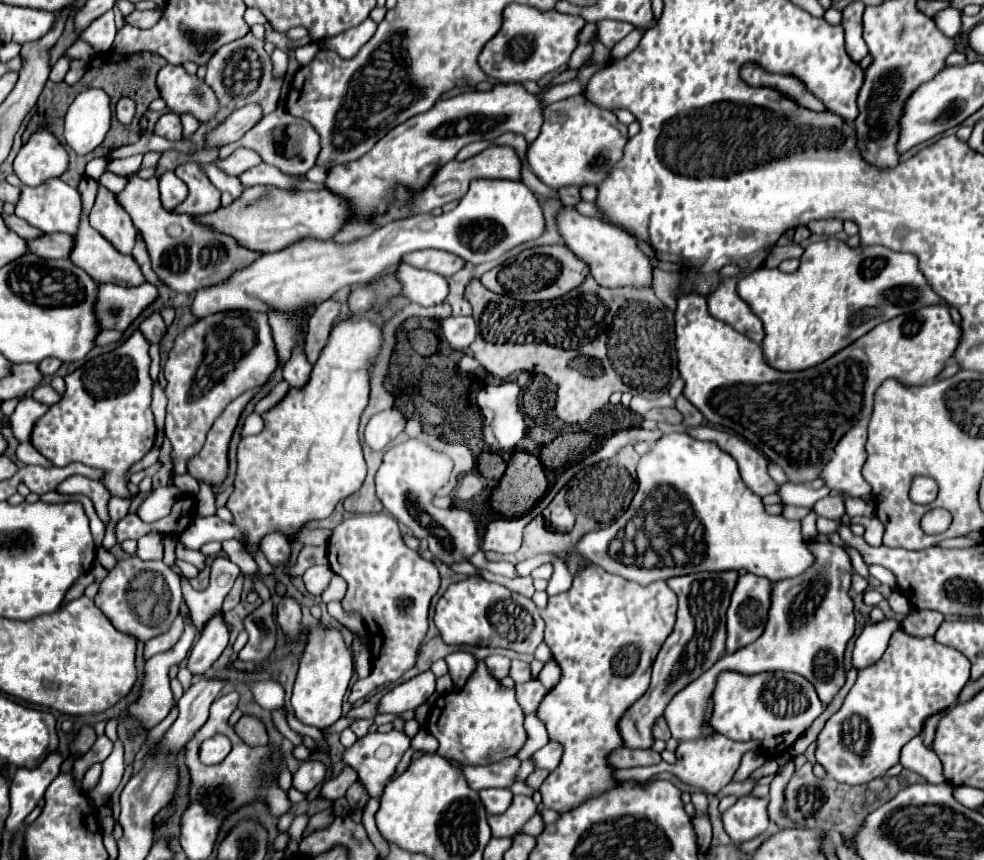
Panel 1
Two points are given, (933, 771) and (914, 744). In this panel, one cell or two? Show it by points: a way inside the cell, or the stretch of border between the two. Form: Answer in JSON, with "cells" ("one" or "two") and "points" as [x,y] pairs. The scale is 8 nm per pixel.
{"cells":"one","points":[[927,760]]}

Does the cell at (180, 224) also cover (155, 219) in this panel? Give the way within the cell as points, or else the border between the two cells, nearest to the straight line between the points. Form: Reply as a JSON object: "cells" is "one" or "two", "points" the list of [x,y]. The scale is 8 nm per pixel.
{"cells":"one","points":[[167,220]]}

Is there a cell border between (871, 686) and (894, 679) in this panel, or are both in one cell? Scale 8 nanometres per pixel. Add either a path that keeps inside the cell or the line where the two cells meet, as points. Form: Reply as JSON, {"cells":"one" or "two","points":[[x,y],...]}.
{"cells":"one","points":[[881,677]]}

